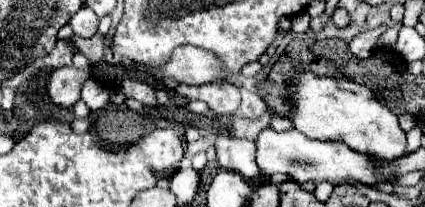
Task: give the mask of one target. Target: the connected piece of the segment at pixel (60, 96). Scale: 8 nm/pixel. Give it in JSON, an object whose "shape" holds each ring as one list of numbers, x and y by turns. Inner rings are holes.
{"shape":[[64,66,52,72,48,94,54,104,60,106,74,106,80,98,82,84,92,76,90,70,78,70,76,66]]}

